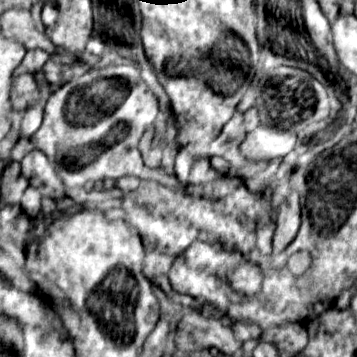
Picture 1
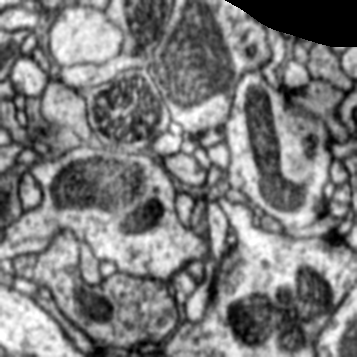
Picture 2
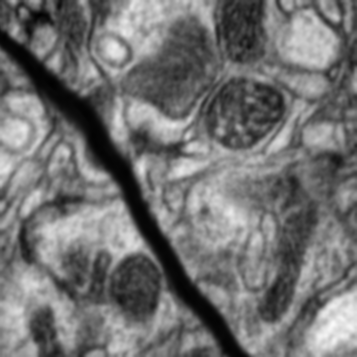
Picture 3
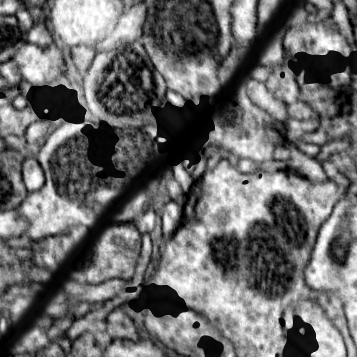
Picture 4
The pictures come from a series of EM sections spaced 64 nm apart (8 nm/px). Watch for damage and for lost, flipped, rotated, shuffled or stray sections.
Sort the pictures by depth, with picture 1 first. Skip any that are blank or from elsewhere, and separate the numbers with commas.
1, 3, 2, 4

